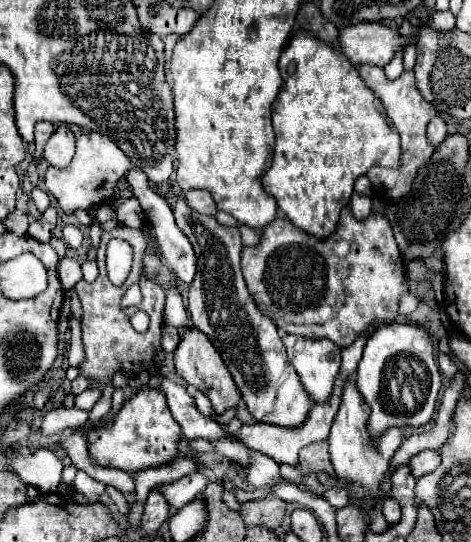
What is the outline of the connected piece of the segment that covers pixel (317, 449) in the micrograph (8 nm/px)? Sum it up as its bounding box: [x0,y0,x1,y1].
[298,443,334,475]

